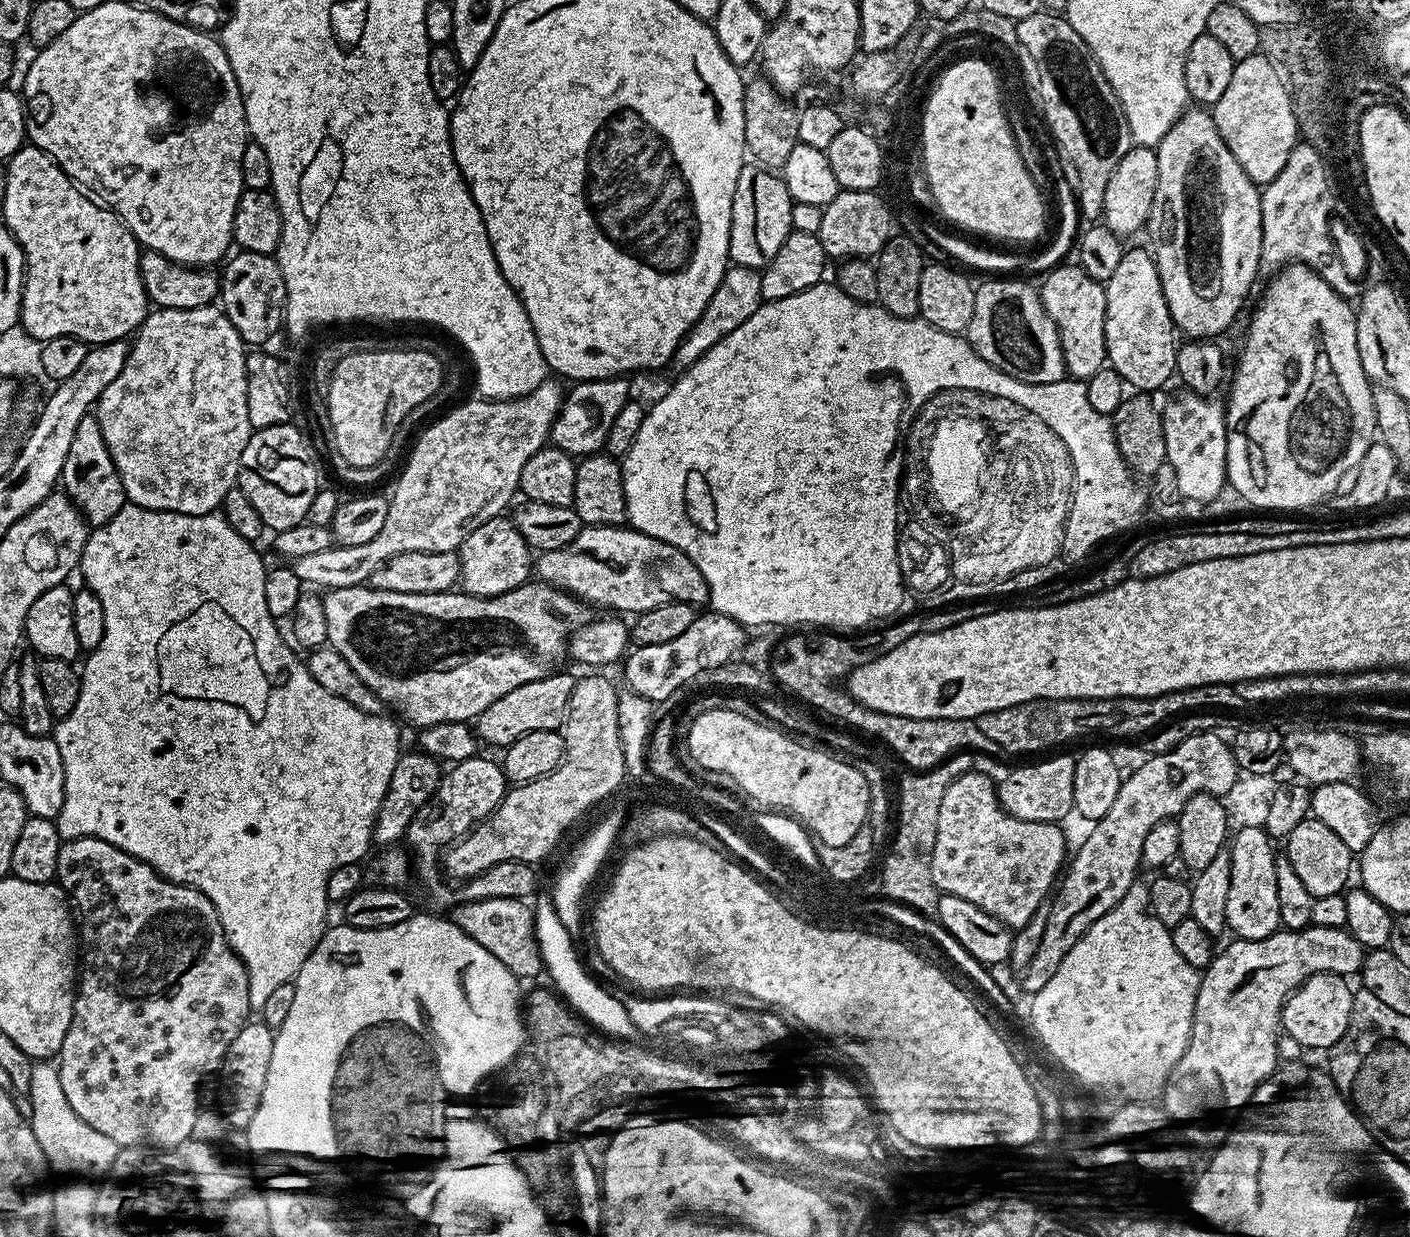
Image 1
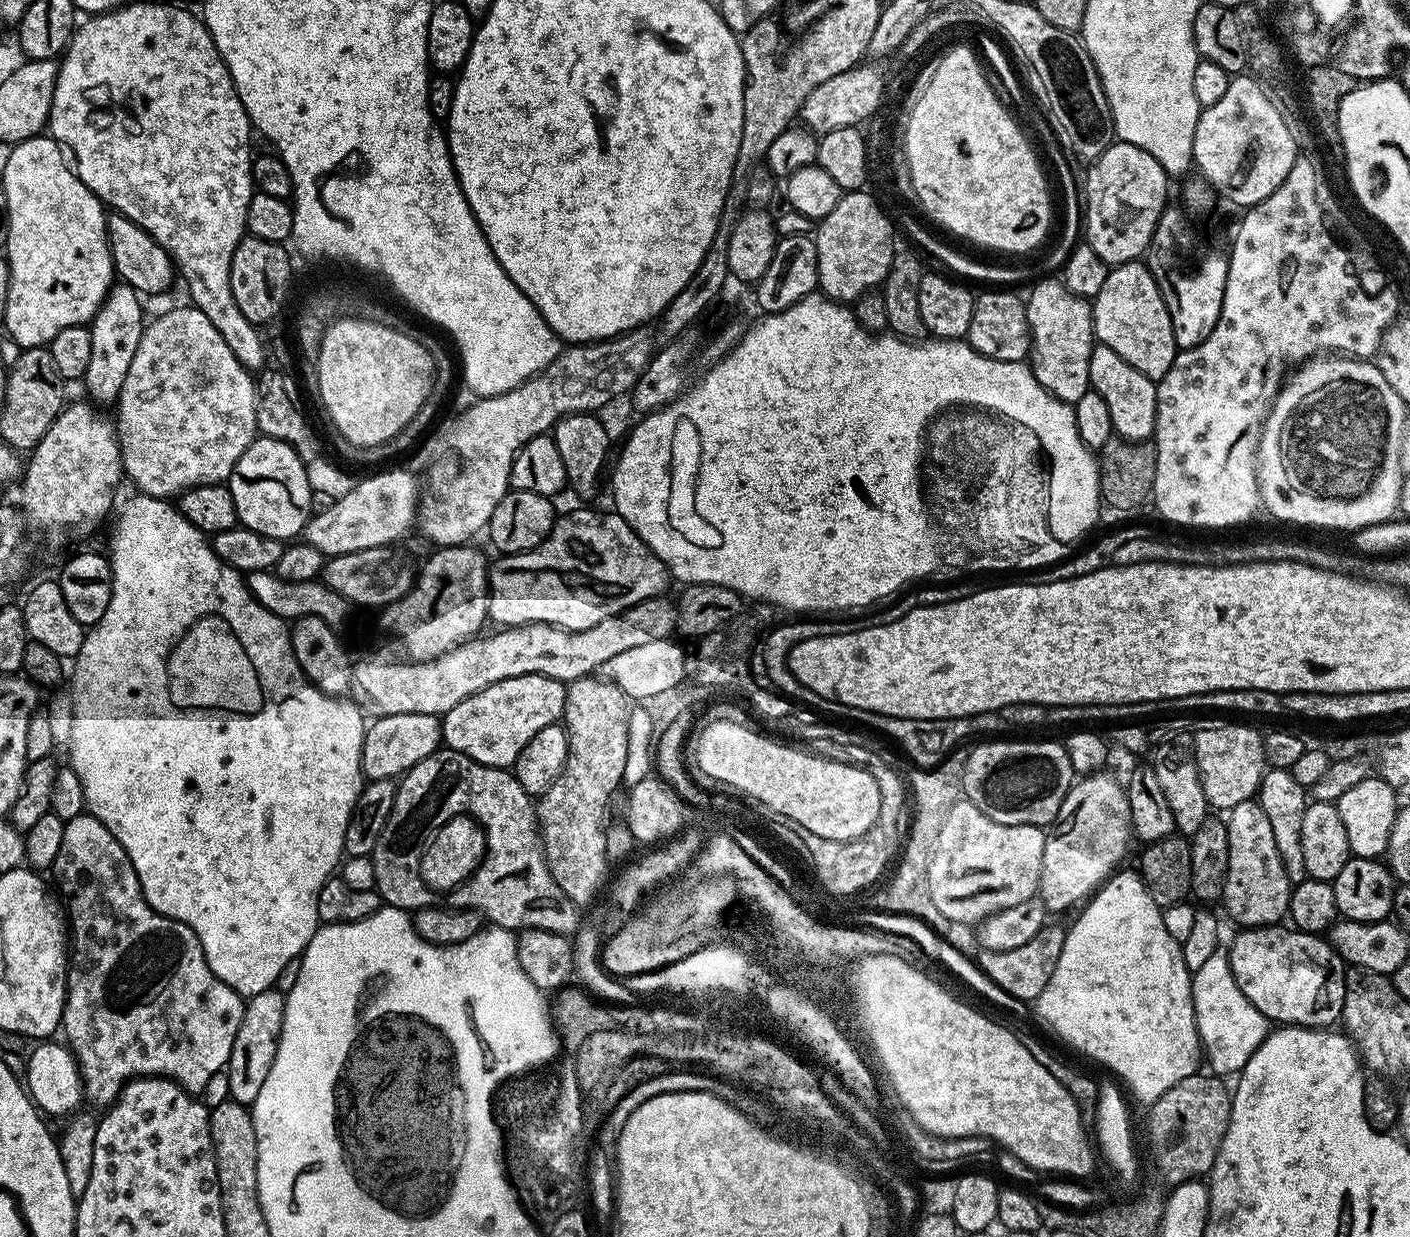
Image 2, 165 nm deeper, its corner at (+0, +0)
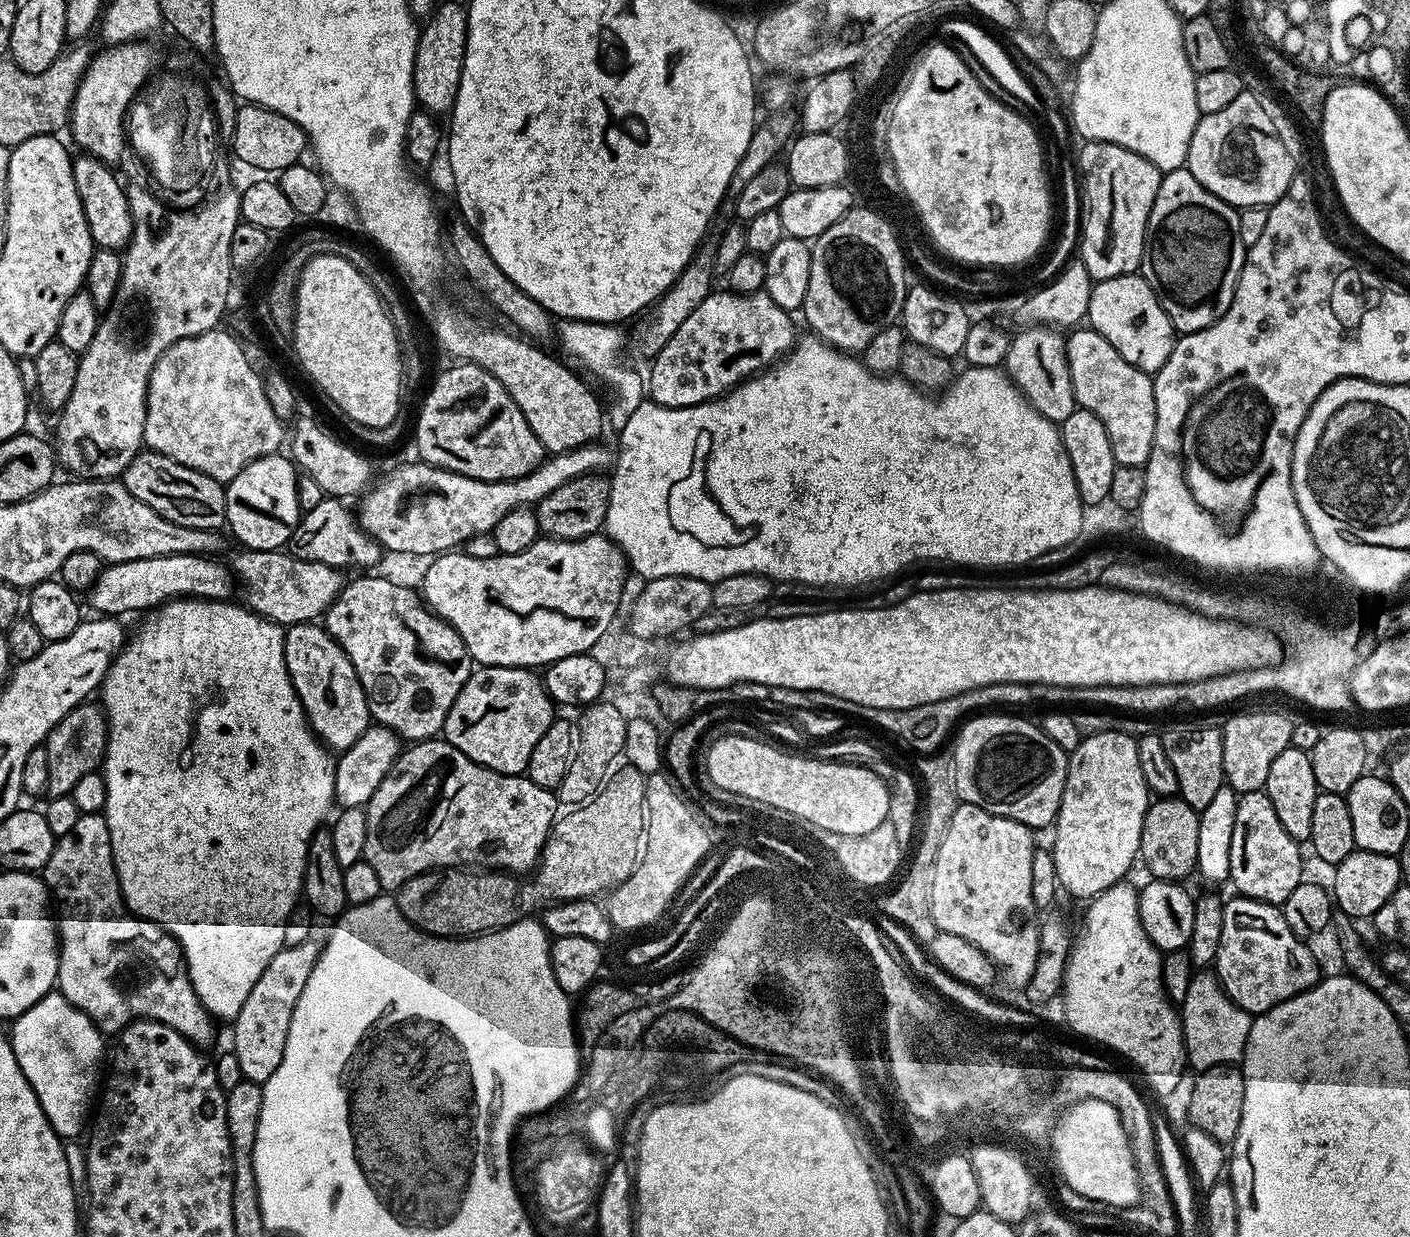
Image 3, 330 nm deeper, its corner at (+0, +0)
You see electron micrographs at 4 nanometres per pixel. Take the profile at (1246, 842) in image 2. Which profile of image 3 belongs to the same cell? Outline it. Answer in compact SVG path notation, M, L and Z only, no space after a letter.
M1245 792L1237 799L1228 874L1230 884L1236 887L1239 895L1267 904L1283 905L1284 900L1290 898L1290 890L1302 882L1300 848L1301 845L1286 834L1286 826L1278 822L1278 814L1274 814L1274 806L1265 792Z

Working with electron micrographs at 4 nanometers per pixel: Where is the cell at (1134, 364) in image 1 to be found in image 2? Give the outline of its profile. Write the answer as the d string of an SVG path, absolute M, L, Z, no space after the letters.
M1147 263L1117 264L1109 271L1102 290L1091 301L1092 321L1099 343L1110 346L1114 354L1126 358L1134 370L1142 370L1159 382L1174 362L1177 346L1166 302L1150 274Z

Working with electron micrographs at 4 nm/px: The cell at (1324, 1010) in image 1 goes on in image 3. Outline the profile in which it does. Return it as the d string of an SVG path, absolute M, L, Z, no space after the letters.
M1239 894L1233 895L1233 900L1230 899L1224 905L1224 921L1222 922L1222 942L1218 946L1218 954L1216 955L1216 962L1214 965L1214 975L1219 980L1220 986L1223 989L1225 995L1237 1004L1242 1011L1246 1011L1249 1014L1259 1014L1270 1010L1274 1006L1278 1006L1282 1002L1286 1002L1290 998L1294 998L1298 994L1302 994L1307 988L1315 986L1317 980L1321 979L1322 971L1316 965L1316 956L1307 948L1305 941L1301 937L1294 934L1294 930L1290 930L1290 926L1286 926L1286 918L1283 911L1275 904L1267 904L1261 900L1250 900L1246 896Z

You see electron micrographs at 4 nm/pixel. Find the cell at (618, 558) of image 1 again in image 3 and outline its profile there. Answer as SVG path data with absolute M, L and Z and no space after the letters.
M604 534L580 540L541 538L517 556L491 554L485 560L460 551L464 550L445 552L429 563L432 565L424 572L422 599L454 626L473 661L489 668L536 670L539 664L549 666L570 655L589 653L618 615L624 580L630 572L622 549Z

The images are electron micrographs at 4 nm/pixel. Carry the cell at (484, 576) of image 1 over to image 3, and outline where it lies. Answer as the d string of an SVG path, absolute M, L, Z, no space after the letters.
M362 574L358 580L349 579L340 597L330 605L322 617L323 627L335 638L338 646L350 658L368 699L369 717L379 727L389 728L404 742L430 740L441 735L446 714L454 706L454 698L470 678L474 661L466 650L466 642L448 621L436 615L424 603L421 593L404 584L395 584L384 576Z

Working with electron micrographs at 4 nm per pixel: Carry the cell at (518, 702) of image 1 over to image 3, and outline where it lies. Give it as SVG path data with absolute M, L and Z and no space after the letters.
M477 667L470 678L462 686L458 698L454 698L454 706L450 706L450 714L446 714L446 722L442 729L443 739L447 740L466 758L478 762L495 772L505 772L507 776L518 776L527 773L530 754L534 754L534 746L538 746L538 738L546 734L546 730L554 719L554 701L548 695L545 683L530 668L489 668Z

